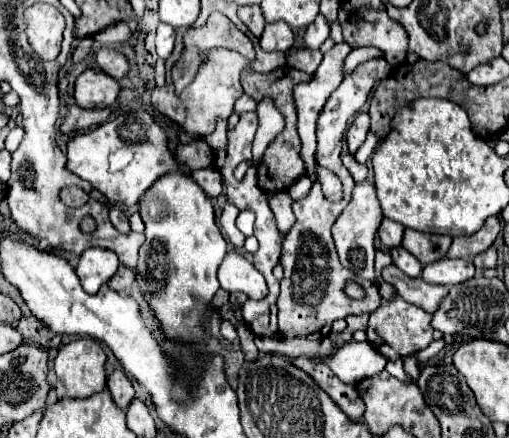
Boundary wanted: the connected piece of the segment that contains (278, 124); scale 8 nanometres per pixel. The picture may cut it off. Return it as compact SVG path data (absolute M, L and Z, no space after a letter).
M263 100L263 104L257 106L257 116L259 116L259 128L253 140L253 160L256 167L263 157L265 148L269 146L269 142L283 128L283 116L275 108L275 104L271 104L271 100Z

